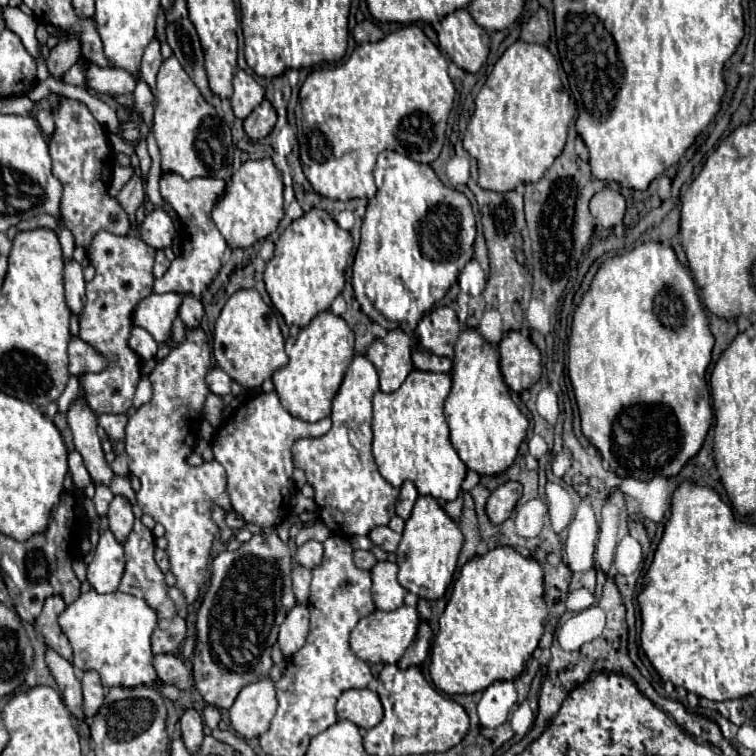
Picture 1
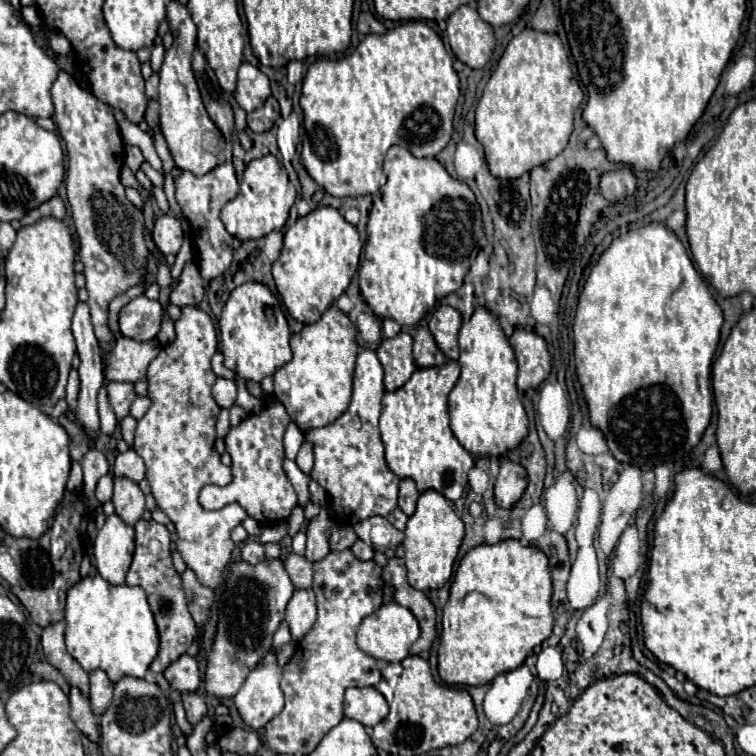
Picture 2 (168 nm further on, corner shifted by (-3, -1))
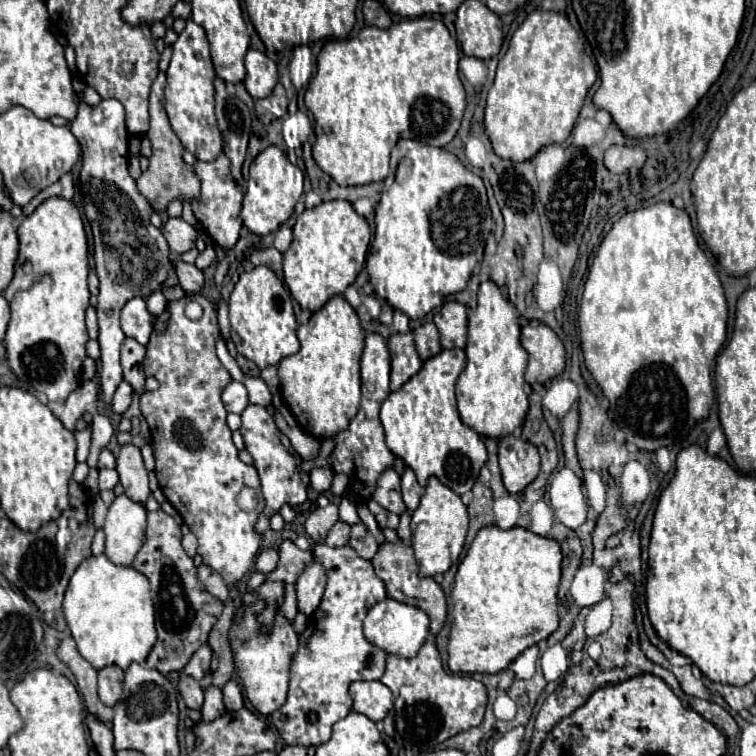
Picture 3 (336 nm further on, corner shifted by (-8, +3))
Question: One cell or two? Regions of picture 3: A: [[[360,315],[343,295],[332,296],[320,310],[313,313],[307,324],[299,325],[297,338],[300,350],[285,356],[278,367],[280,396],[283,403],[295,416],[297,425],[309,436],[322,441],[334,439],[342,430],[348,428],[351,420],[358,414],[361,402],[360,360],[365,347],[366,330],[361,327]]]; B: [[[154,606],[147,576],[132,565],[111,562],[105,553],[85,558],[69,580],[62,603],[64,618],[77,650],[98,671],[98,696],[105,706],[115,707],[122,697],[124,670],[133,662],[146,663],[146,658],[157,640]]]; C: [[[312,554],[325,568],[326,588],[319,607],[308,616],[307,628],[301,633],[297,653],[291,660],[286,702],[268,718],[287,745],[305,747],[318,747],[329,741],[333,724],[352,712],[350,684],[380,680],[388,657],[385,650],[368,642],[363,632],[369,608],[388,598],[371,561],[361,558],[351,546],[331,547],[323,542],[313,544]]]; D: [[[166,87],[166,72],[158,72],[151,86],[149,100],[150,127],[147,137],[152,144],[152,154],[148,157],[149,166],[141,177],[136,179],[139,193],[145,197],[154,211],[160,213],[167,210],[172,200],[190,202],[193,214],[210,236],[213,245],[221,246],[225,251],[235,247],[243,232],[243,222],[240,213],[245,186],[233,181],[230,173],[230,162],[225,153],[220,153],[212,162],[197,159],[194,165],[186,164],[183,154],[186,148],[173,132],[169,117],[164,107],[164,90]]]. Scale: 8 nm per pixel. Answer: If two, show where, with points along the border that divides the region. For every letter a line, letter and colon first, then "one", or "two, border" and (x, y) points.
A: one
B: two, border (97, 670), (109, 664), (118, 665), (123, 670)
C: one
D: two, border (194, 165), (193, 169), (199, 178), (200, 186), (199, 197), (191, 203)

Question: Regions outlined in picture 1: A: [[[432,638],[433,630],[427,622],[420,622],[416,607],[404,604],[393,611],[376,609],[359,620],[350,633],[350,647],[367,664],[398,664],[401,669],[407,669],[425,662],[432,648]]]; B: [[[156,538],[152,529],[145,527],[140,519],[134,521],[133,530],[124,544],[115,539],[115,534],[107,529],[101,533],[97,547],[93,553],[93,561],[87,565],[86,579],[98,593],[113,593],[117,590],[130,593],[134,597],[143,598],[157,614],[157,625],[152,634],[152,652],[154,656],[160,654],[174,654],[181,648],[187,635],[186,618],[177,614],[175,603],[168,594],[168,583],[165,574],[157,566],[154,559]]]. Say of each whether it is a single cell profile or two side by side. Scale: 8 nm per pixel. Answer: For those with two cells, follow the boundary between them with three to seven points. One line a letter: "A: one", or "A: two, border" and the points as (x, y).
A: two, border (420, 622), (414, 638), (398, 659), (398, 663)
B: two, border (124, 544), (125, 563), (118, 589)

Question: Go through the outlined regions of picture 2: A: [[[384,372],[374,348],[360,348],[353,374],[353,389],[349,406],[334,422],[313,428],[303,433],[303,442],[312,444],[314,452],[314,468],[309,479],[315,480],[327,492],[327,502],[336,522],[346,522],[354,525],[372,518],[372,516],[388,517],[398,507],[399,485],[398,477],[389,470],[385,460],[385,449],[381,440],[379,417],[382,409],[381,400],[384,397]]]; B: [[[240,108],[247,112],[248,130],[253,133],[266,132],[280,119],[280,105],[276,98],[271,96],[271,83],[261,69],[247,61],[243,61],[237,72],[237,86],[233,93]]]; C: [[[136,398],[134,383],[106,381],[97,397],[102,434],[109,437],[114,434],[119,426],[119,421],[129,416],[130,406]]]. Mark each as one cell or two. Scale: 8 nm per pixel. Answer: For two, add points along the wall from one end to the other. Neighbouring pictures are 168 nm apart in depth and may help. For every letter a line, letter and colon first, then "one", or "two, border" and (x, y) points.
A: one
B: two, border (270, 94), (260, 107), (248, 113)
C: two, border (105, 385), (104, 389), (108, 403), (118, 421)

